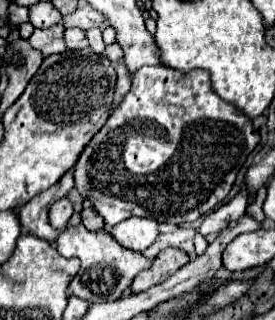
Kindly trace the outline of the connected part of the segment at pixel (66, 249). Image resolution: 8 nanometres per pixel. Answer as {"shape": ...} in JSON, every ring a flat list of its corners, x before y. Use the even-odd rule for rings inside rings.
{"shape":[[82,223,80,225,68,225,64,231,60,231,56,239,56,249,62,257,78,257,82,261,80,271,70,283,70,291,76,297,84,297,92,303,104,303,104,301,116,301,120,295,132,285,132,279,150,267,150,259,144,257,138,251,122,247,106,229,88,231]]}

